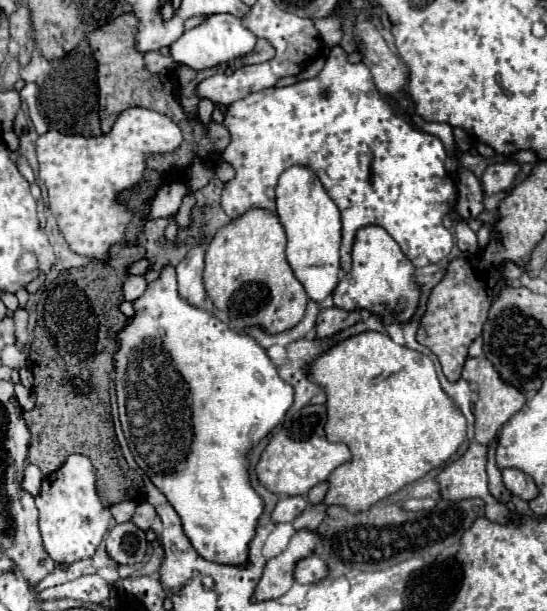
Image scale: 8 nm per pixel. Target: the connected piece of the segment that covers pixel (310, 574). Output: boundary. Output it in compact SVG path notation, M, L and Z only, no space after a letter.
M312 554L296 564L294 576L296 576L296 582L300 584L314 584L328 576L328 566L324 566L324 560L320 556Z

